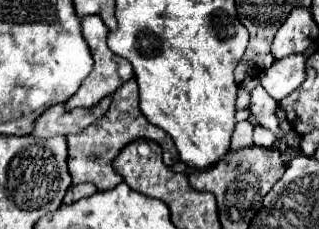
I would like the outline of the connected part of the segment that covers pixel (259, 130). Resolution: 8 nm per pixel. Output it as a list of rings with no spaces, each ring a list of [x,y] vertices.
[[[255,124],[255,128],[253,128],[253,140],[255,140],[257,146],[265,146],[265,148],[275,144],[275,136],[269,130],[265,130],[263,126],[259,126],[259,124]]]

